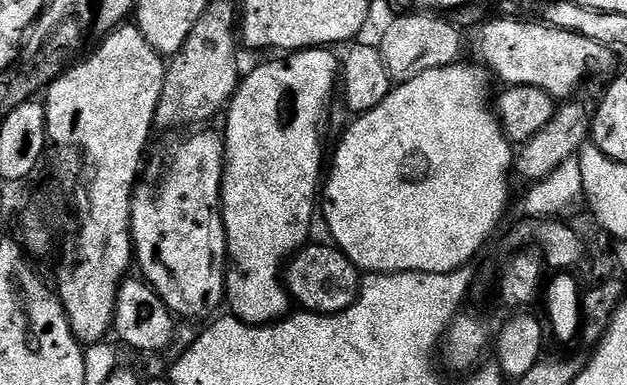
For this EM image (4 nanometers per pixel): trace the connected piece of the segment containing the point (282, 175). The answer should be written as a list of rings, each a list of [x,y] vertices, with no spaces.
[[[311,47],[308,51],[294,51],[292,54],[285,57],[277,57],[281,59],[273,59],[270,63],[261,63],[249,76],[242,78],[237,85],[237,92],[233,94],[233,100],[230,101],[227,108],[227,114],[224,116],[225,119],[225,131],[223,130],[223,138],[225,140],[225,172],[221,178],[221,216],[225,222],[225,245],[227,248],[227,259],[228,263],[225,269],[225,303],[227,307],[230,307],[232,318],[242,319],[245,323],[249,324],[250,327],[264,327],[266,323],[276,323],[288,316],[291,311],[291,300],[289,297],[289,292],[285,289],[285,284],[283,282],[283,268],[288,264],[289,260],[301,250],[302,247],[306,246],[310,242],[311,236],[309,236],[309,230],[313,227],[313,210],[318,210],[319,207],[319,188],[323,183],[323,167],[321,171],[321,122],[325,119],[325,106],[329,103],[329,98],[333,95],[333,86],[336,88],[339,83],[339,59],[333,56],[334,52],[332,50],[323,47]]]

